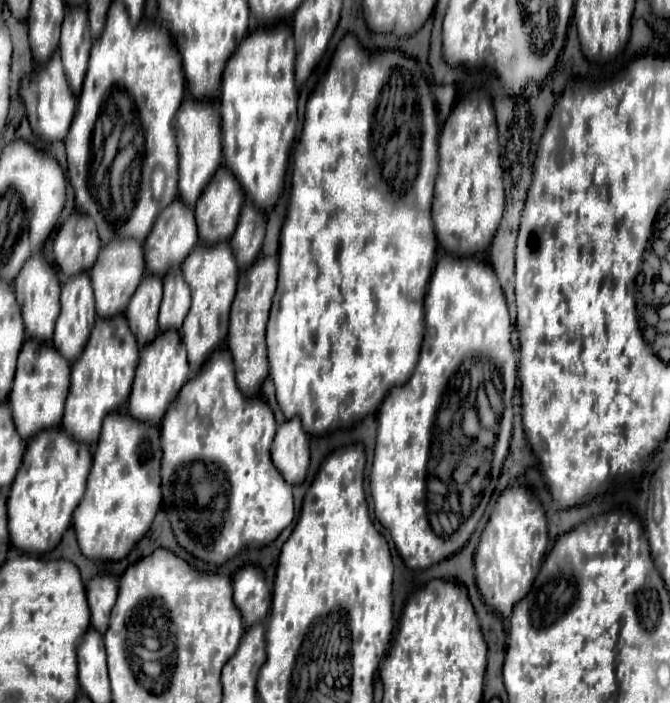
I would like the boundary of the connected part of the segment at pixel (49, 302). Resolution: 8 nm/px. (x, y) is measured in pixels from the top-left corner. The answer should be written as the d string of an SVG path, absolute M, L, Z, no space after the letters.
M41 253L33 255L21 269L21 273L15 279L15 297L19 301L21 307L21 315L23 315L23 325L25 325L25 333L33 339L33 341L51 341L53 337L53 329L55 329L55 321L59 317L59 293L61 293L61 285L57 279L55 269L43 259Z

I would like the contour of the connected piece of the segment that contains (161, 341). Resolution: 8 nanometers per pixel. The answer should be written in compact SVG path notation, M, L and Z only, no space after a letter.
M165 331L165 333L157 335L157 339L153 343L149 343L141 349L137 375L135 375L135 383L133 383L133 393L129 397L129 415L137 421L159 425L163 421L169 405L173 403L173 399L177 397L181 387L189 379L189 375L191 375L191 369L189 369L185 345L181 343L179 333Z

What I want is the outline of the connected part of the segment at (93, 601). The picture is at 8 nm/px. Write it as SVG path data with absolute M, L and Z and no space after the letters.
M97 575L87 585L87 599L91 607L91 625L101 635L109 629L109 613L117 601L117 579L111 575Z

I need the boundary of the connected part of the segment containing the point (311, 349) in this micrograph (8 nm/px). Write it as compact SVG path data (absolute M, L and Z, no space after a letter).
M345 35L337 47L331 67L325 79L317 85L307 101L305 125L299 139L299 151L295 151L293 179L291 179L291 197L289 211L281 231L281 249L279 249L279 285L277 301L279 307L273 307L269 327L267 327L267 349L269 349L269 377L275 385L277 403L287 419L299 417L303 429L313 437L325 437L327 431L339 429L347 423L359 421L369 413L375 413L385 399L385 393L397 385L405 385L413 375L413 369L419 359L421 341L425 335L425 289L435 267L437 239L431 225L431 197L433 185L437 179L437 111L429 91L429 83L417 65L417 61L405 57L399 51L381 51L369 55L353 35Z

